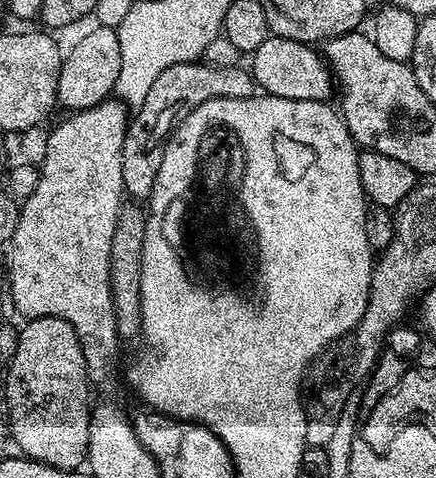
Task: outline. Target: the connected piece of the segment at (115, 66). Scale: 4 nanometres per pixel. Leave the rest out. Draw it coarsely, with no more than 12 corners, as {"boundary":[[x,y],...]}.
{"boundary":[[92,29],[65,52],[58,103],[83,111],[115,94],[120,37]]}

